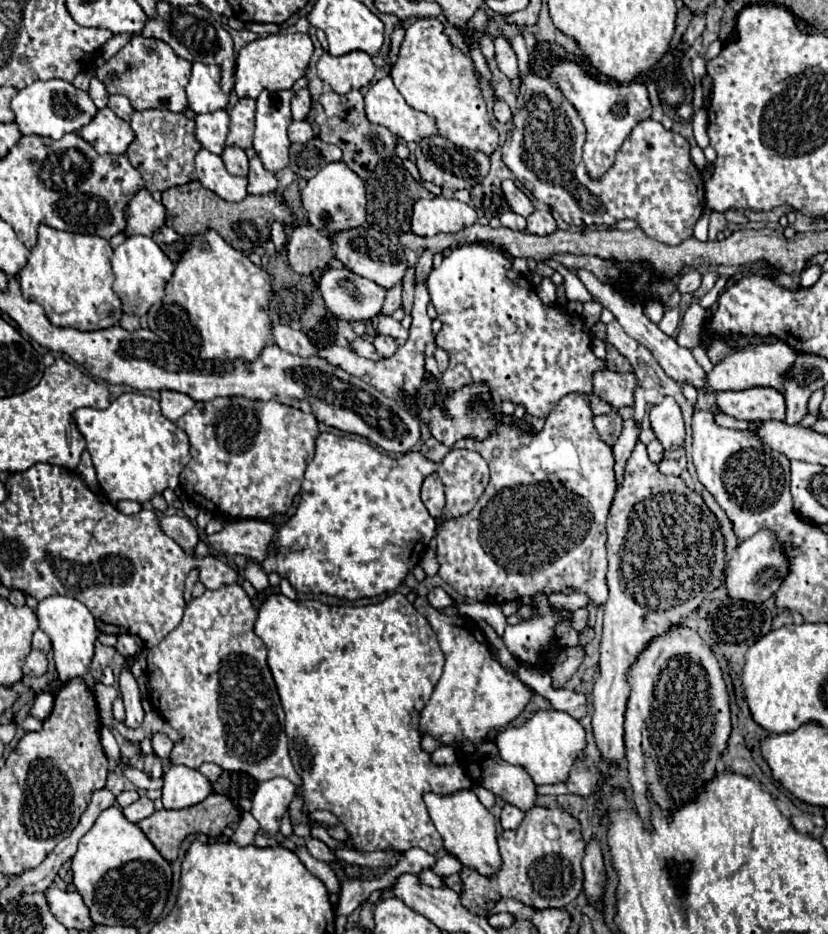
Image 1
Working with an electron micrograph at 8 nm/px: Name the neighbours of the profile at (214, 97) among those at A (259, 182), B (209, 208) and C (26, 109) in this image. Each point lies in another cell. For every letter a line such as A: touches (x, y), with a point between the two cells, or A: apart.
A: apart
B: apart
C: apart

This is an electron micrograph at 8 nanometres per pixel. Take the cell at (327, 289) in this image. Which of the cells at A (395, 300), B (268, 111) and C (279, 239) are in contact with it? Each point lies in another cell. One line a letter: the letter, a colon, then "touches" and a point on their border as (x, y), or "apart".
A: touches (383, 301)
B: apart
C: apart

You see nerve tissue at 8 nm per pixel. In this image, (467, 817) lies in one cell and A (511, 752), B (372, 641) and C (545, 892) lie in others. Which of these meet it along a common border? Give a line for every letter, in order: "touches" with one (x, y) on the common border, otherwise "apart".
A: apart
B: touches (429, 813)
C: touches (496, 868)

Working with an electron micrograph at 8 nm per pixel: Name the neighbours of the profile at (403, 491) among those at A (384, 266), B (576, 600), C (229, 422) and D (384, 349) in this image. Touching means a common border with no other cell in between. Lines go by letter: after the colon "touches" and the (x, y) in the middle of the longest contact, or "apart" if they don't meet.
A: apart
B: apart
C: touches (308, 462)
D: apart

